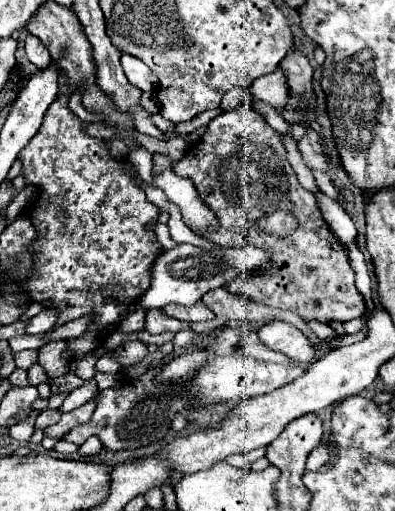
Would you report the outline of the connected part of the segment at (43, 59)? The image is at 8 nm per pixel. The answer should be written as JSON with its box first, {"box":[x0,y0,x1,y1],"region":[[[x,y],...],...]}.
{"box":[26,35,52,69],"region":[[[28,35],[26,37],[26,57],[30,63],[34,63],[38,69],[46,69],[52,61],[50,61],[50,55],[48,55],[48,49],[44,47],[44,43],[34,37],[34,35]]]}

